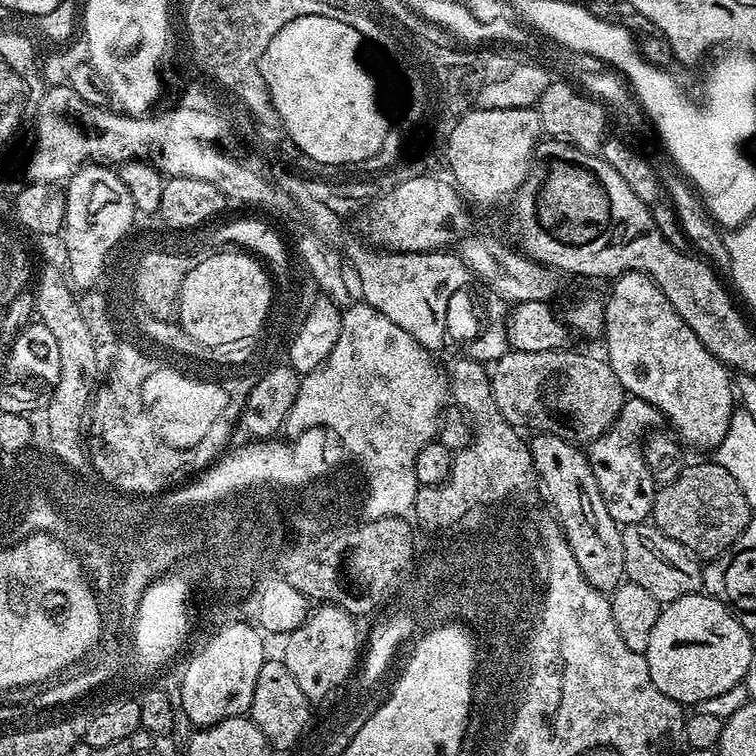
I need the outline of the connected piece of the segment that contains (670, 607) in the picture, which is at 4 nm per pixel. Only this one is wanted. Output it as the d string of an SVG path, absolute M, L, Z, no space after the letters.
M692 593L669 601L660 611L645 650L651 682L662 694L681 706L697 706L701 701L724 694L739 685L752 666L748 636L749 631L725 604L707 593Z

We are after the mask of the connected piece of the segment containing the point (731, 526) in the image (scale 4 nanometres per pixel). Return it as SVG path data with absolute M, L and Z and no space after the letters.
M689 463L669 484L659 485L652 497L651 523L662 534L666 534L674 542L697 558L711 558L725 552L740 536L740 531L748 525L750 509L746 498L734 478L718 463L709 464Z

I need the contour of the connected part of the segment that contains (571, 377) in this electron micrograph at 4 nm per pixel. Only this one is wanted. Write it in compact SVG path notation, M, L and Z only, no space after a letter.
M564 348L514 352L509 350L501 360L491 365L492 397L502 418L517 430L534 428L537 433L560 436L571 442L591 442L601 436L616 421L624 407L626 393L618 382L607 359L587 356L584 352L568 352Z

